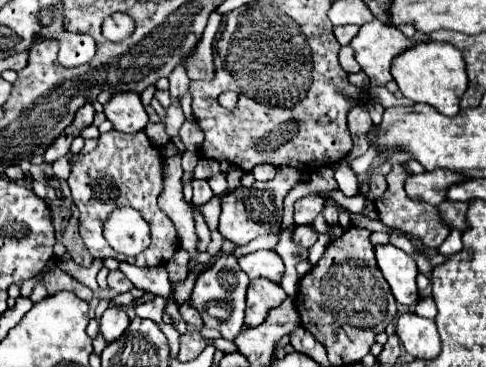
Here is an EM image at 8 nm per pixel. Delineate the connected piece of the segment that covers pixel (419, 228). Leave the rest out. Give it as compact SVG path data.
M398 163L398 165L392 167L392 171L386 175L388 189L374 201L376 211L378 211L378 215L380 215L380 219L382 219L384 225L388 225L388 227L392 227L392 229L398 229L398 231L404 231L404 233L408 233L408 235L414 235L414 237L418 237L426 247L436 249L436 247L440 247L442 241L448 237L450 227L448 227L446 221L440 217L440 213L436 211L434 205L426 205L426 203L412 201L412 199L406 195L404 183L406 183L408 175L410 175L410 173L406 171L404 165Z

